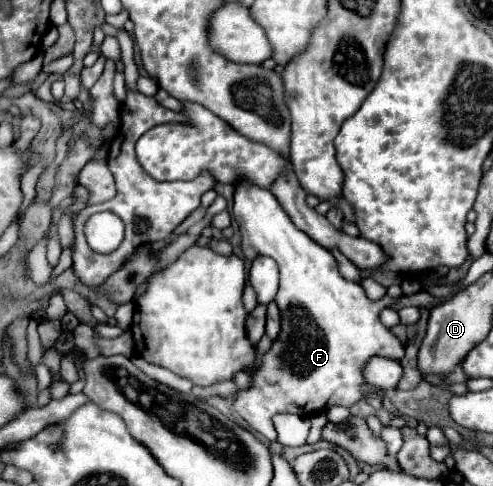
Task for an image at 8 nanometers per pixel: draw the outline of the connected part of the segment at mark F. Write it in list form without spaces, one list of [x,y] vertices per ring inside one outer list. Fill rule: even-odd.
[[[245,178],[235,182],[233,194],[233,214],[239,224],[243,236],[243,252],[249,260],[255,256],[271,256],[279,264],[281,282],[275,302],[281,310],[281,334],[273,342],[271,350],[261,358],[261,364],[253,376],[253,386],[245,392],[239,392],[233,406],[237,414],[261,436],[267,440],[275,440],[277,432],[273,428],[273,416],[277,412],[289,412],[299,416],[313,416],[319,412],[327,412],[331,406],[353,406],[365,394],[361,390],[363,380],[363,366],[371,356],[387,356],[391,360],[401,360],[405,354],[403,344],[379,322],[381,308],[395,302],[395,298],[385,295],[379,302],[373,302],[365,296],[361,284],[345,280],[339,270],[333,254],[327,248],[321,248],[315,240],[305,236],[305,232],[297,230],[295,224],[289,220],[287,212],[281,208],[279,200],[271,194],[271,190],[261,188]]]

